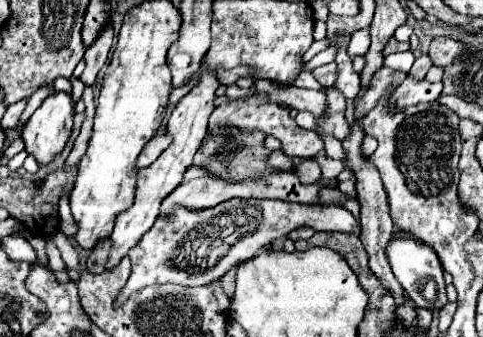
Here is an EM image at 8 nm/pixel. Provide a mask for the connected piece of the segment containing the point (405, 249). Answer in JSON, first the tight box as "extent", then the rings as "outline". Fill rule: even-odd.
{"extent":[384,237,446,309],"outline":[[[394,237],[390,239],[390,243],[386,245],[384,249],[386,253],[386,259],[392,267],[392,273],[394,277],[398,279],[398,283],[402,285],[402,289],[408,293],[408,297],[418,303],[420,307],[428,307],[428,309],[438,309],[442,305],[446,305],[446,285],[444,285],[444,279],[442,279],[442,265],[436,257],[436,251],[430,247],[430,245],[424,245],[420,243],[418,239],[414,237]],[[428,279],[434,279],[436,281],[436,289],[438,289],[438,295],[436,295],[436,303],[428,303],[424,297],[422,297],[422,285],[428,281]]]}

